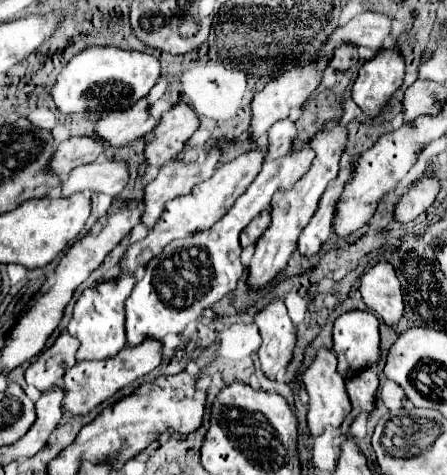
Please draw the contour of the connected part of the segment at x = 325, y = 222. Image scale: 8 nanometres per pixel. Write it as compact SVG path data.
M351 166L347 170L341 170L339 176L333 182L329 182L325 194L321 196L321 202L319 202L315 216L311 218L311 222L303 228L303 232L299 236L297 248L299 248L301 256L305 256L305 258L315 256L321 250L321 246L327 242L327 238L331 234L333 206L335 206L337 198L341 196L345 182L349 182L349 178L351 178Z

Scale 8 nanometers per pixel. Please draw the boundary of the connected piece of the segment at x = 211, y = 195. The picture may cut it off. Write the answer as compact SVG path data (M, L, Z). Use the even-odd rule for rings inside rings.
M251 150L251 152L247 152L247 154L241 154L239 158L221 164L221 166L215 170L215 174L213 174L209 180L197 184L191 194L187 194L187 196L177 196L177 198L169 200L167 206L165 206L163 216L161 216L159 222L157 222L157 226L153 226L151 232L149 232L143 240L139 240L139 242L135 242L135 244L131 244L131 246L127 248L125 256L123 256L121 262L119 262L121 272L123 272L123 274L135 274L135 270L137 270L139 266L145 268L147 262L149 262L151 258L159 256L161 250L163 250L169 242L173 242L175 238L187 238L187 236L191 236L191 234L197 234L197 232L201 232L201 230L211 228L213 222L217 222L217 220L235 204L235 200L249 188L249 184L255 180L255 176L259 174L259 170L261 170L261 166L263 166L263 158L265 158L265 150Z

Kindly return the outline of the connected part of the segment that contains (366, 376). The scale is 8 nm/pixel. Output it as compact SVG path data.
M367 368L367 370L363 370L363 372L359 372L359 374L355 374L353 378L347 380L347 394L351 398L353 410L341 424L343 434L347 434L351 422L357 418L357 414L361 414L361 412L371 414L375 410L377 388L379 388L377 368Z

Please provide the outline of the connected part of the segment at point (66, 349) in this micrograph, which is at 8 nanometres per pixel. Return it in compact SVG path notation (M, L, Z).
M63 332L55 340L55 344L43 350L37 356L37 360L25 370L25 382L41 392L51 390L63 378L65 370L69 370L69 366L75 364L77 348L79 342L71 334Z

